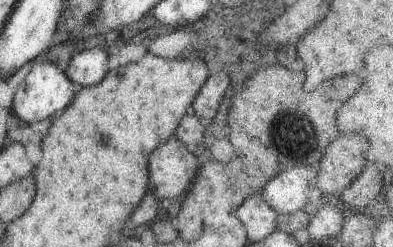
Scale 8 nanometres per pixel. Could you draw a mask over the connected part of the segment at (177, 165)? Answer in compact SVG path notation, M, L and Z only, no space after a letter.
M172 136L169 141L165 141L163 145L159 145L157 149L153 149L153 153L149 155L147 169L149 169L149 189L151 189L151 193L145 195L145 199L135 207L135 211L133 211L131 217L129 217L129 221L131 221L133 225L137 225L135 229L140 230L152 224L161 204L176 199L189 189L197 174L198 163L193 150L181 145L181 143Z

